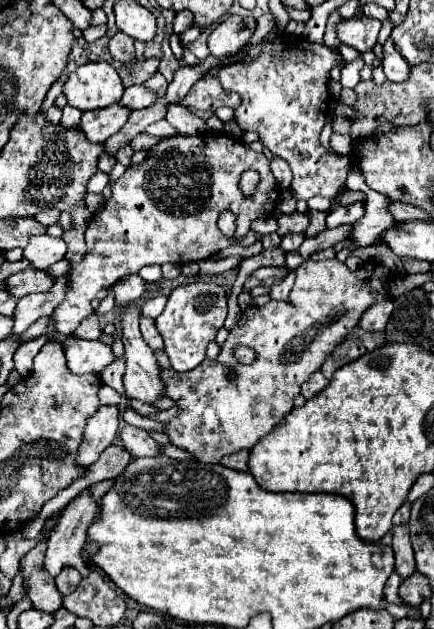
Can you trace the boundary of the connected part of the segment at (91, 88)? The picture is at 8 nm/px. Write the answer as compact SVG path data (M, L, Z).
M86 63L78 67L64 85L64 95L68 97L68 105L92 111L102 109L122 99L124 85L120 75L108 63Z

